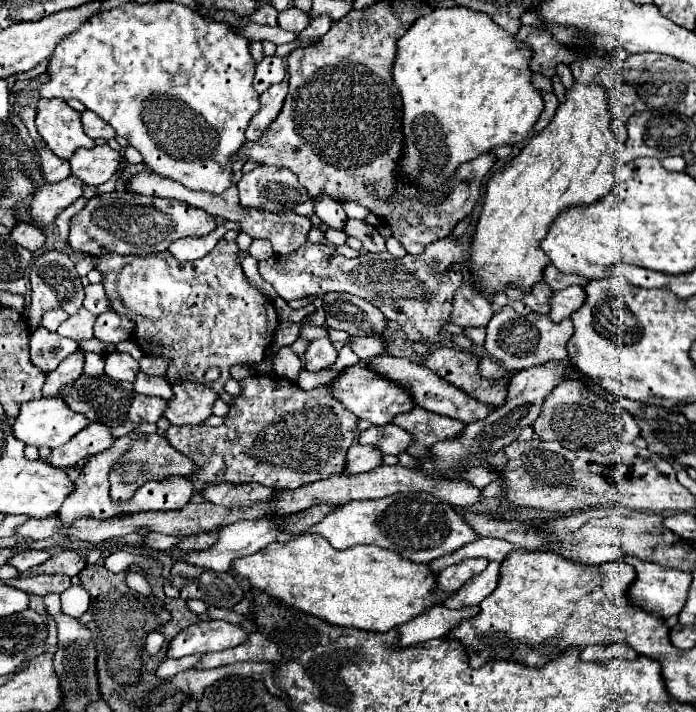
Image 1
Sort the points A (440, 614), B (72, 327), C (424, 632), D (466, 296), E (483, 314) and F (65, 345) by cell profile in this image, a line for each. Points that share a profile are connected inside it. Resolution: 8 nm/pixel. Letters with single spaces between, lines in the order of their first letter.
A C
B
D E
F

